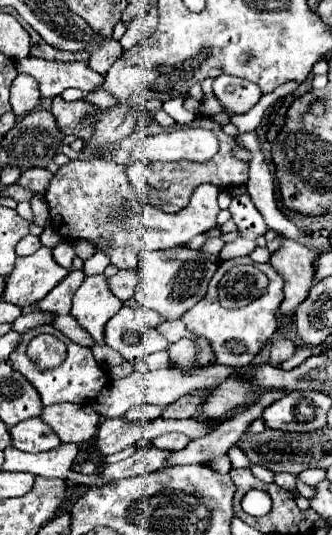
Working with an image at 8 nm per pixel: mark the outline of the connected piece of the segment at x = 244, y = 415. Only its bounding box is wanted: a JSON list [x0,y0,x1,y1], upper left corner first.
[167,390,285,466]

